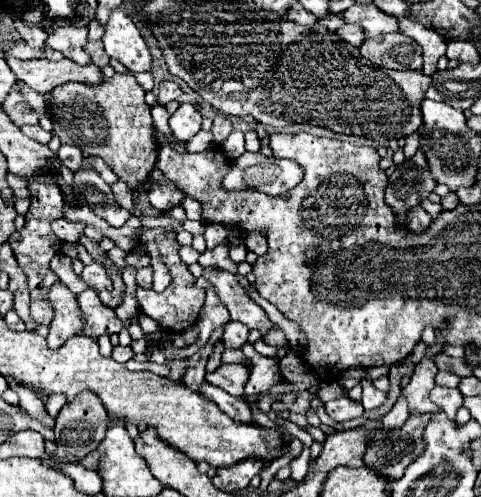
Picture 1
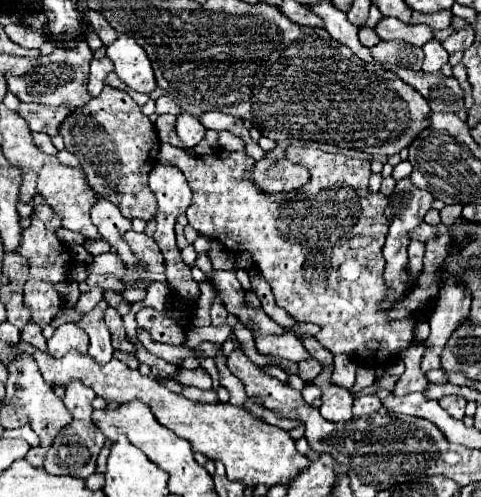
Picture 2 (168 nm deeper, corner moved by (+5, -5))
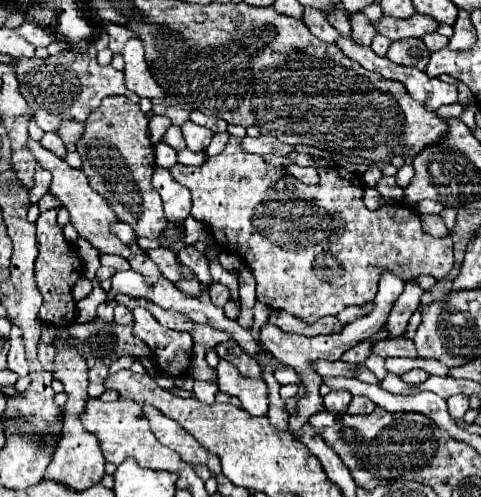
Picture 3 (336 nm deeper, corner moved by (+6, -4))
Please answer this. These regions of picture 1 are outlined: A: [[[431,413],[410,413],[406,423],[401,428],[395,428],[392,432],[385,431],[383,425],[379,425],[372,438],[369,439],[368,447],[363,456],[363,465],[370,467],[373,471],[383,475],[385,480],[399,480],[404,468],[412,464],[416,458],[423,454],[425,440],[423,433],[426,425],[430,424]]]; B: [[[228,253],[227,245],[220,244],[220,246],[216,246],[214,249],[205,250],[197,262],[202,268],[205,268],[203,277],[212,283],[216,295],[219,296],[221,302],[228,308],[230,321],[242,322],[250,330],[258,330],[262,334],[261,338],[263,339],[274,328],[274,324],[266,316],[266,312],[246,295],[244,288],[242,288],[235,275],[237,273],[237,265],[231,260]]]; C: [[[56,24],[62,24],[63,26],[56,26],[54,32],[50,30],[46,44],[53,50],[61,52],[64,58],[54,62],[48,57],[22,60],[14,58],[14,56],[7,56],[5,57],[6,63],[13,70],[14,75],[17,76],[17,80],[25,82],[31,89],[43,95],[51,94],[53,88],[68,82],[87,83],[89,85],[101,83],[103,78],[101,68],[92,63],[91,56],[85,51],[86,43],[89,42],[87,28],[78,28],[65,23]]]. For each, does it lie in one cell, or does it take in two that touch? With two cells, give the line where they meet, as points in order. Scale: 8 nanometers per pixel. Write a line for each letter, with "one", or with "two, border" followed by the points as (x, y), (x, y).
A: one
B: two, border (205, 269), (224, 270), (234, 274)
C: two, border (64, 58), (72, 59), (80, 65), (92, 63)

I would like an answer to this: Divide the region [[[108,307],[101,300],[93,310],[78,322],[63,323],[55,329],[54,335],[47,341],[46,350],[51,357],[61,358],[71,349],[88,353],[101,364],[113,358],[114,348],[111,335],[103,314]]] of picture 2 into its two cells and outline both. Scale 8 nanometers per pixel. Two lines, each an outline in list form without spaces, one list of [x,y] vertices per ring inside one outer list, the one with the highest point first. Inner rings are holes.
[[[101,300],[93,310],[90,310],[88,314],[84,314],[84,317],[76,322],[78,327],[87,332],[90,339],[88,354],[101,364],[110,361],[114,353],[109,328],[107,328],[107,324],[103,319],[103,314],[107,307],[108,303],[105,300]]]
[[[76,322],[63,323],[55,329],[54,335],[47,341],[46,350],[51,357],[61,358],[71,349],[81,353],[88,353],[90,339]]]

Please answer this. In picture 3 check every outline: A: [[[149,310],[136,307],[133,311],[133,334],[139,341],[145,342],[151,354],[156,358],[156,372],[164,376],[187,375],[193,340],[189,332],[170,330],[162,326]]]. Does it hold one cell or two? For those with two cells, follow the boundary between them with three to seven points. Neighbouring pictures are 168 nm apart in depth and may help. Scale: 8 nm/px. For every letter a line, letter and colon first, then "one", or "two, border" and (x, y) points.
A: one

